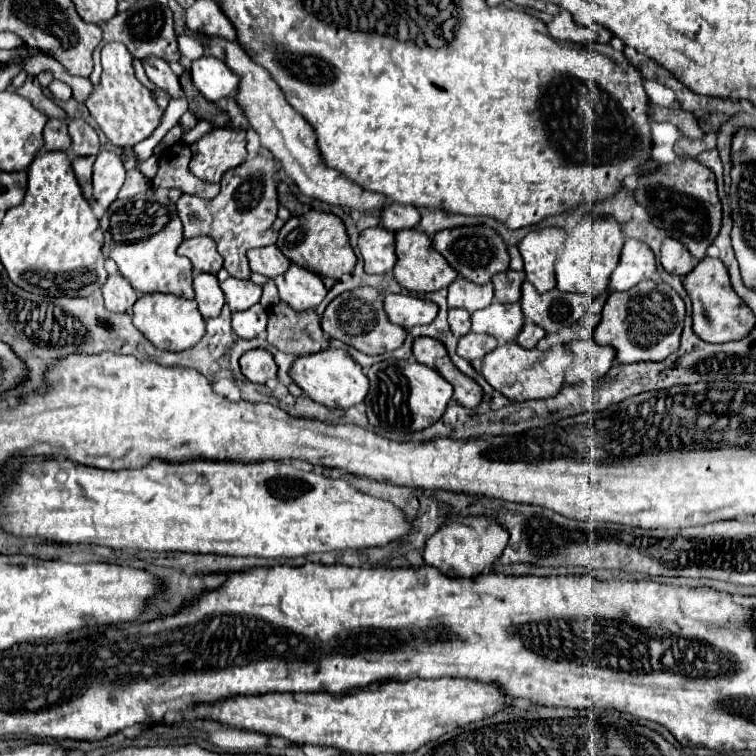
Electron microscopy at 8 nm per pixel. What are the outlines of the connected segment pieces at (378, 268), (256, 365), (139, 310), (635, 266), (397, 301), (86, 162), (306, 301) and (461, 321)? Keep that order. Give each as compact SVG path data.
M385 227L365 229L359 235L359 251L365 259L367 273L391 273L397 263L395 235Z
M251 349L241 355L241 373L253 381L253 383L265 383L269 379L275 379L277 365L273 361L273 355L265 349Z
M151 293L137 299L133 305L133 325L159 349L167 351L183 351L193 347L205 335L205 321L197 311L197 303L189 299L181 299L177 295Z
M627 239L617 269L609 279L609 291L627 291L655 273L655 255L651 247L639 239Z
M385 295L385 313L391 323L409 329L413 325L427 325L435 319L439 307L429 299L419 299L413 295Z
M95 155L91 157L75 157L73 159L73 171L75 171L75 177L83 189L83 195L89 203L93 203L93 195L91 195L91 173L93 173L93 163L95 163Z
M291 263L291 267L273 281L279 289L279 299L295 311L315 309L327 295L321 277L295 263Z
M449 309L449 313L447 313L447 321L449 321L451 333L455 337L469 333L469 327L471 327L469 319L471 319L471 313L467 309Z

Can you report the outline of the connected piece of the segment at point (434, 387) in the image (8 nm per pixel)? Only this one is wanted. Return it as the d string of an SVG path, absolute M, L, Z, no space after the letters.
M385 359L367 367L365 375L369 379L369 391L363 403L367 407L369 425L387 439L399 441L407 433L431 427L443 417L445 407L453 395L453 387L435 369L413 359Z

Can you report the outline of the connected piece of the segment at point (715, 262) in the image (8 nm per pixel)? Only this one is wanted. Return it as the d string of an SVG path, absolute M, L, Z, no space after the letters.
M703 257L683 279L683 287L693 303L693 331L707 343L727 343L745 337L753 325L753 311L737 297L731 287L729 273L719 259Z

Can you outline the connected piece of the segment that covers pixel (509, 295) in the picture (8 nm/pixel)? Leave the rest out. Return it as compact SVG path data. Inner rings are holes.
M507 269L503 273L497 273L493 277L493 285L495 285L495 299L499 303L515 303L521 297L521 283L525 281L525 273L523 271L513 271Z

